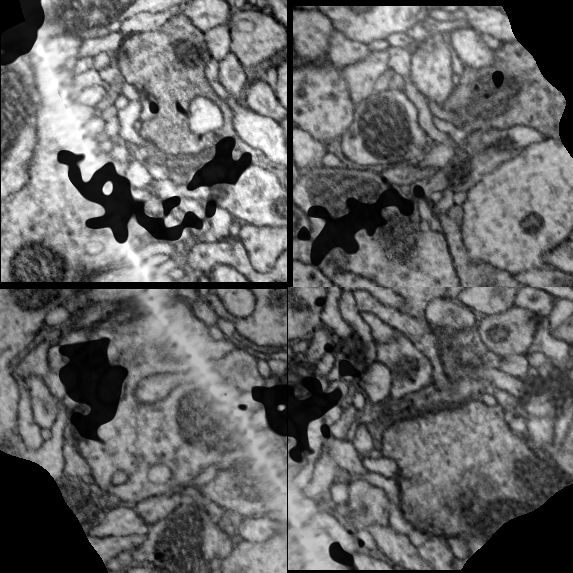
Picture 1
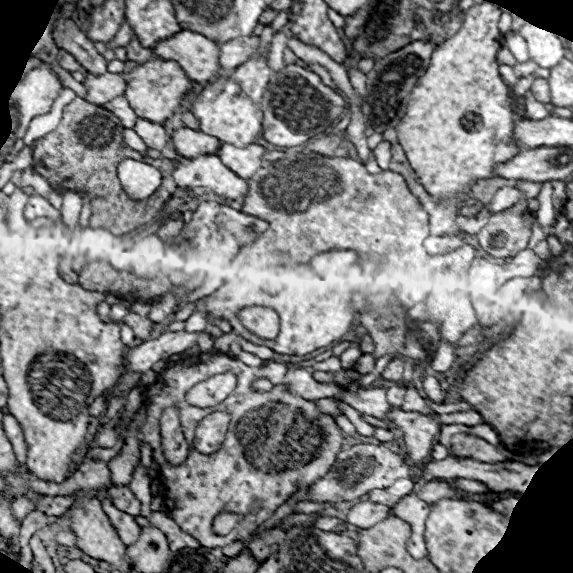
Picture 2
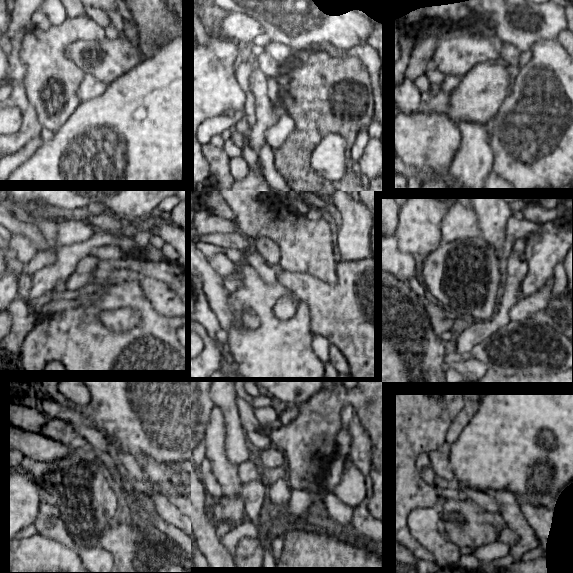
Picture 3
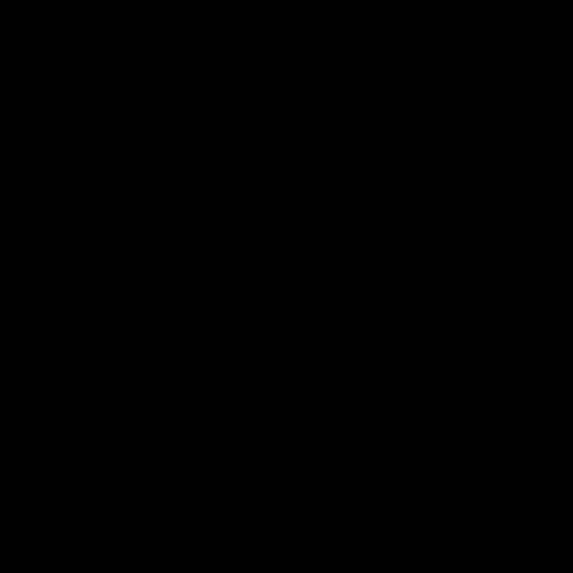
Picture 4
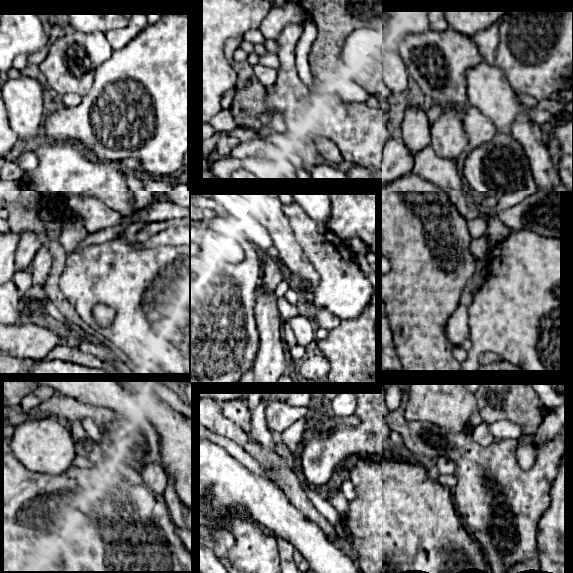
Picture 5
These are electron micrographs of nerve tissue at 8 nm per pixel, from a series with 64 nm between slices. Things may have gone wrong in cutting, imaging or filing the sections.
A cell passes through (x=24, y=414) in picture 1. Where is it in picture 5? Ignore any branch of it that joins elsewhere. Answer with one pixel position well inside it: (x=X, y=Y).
(x=31, y=242)

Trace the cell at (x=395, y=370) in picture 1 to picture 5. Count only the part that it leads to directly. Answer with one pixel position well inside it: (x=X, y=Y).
(x=394, y=393)

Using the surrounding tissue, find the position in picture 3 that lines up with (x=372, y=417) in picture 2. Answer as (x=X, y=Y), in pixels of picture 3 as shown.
(x=221, y=460)

